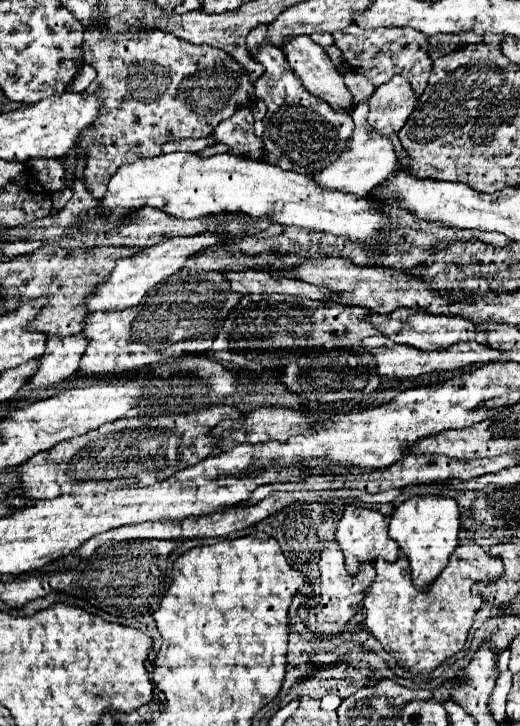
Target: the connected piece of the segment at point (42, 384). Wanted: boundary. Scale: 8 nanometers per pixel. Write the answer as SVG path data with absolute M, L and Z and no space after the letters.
M81 334L65 338L47 338L45 354L39 358L39 368L31 378L27 378L25 384L33 388L49 388L73 376L79 368L79 360L85 352L85 346L87 340Z

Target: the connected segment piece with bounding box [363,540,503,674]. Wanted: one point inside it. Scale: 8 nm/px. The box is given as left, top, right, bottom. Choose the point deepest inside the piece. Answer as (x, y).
(421, 628)

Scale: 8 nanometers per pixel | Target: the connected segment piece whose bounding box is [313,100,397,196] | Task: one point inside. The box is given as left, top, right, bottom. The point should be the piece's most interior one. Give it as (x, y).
(370, 158)

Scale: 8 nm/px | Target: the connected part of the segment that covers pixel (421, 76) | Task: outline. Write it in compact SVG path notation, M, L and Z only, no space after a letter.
M351 24L347 30L335 32L333 38L335 38L335 46L343 52L343 58L347 60L351 70L371 80L375 88L391 80L393 76L403 74L403 78L411 84L411 88L417 94L423 94L433 66L433 60L429 56L429 36L425 36L423 32L417 32L413 28L363 30L357 24Z

